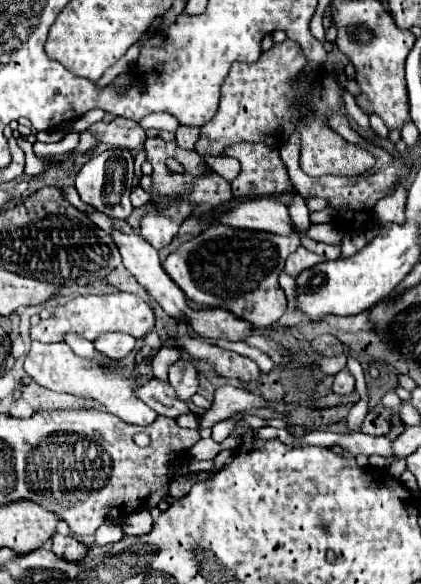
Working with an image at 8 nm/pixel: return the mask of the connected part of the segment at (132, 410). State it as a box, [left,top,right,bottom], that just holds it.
[24,342,156,426]

